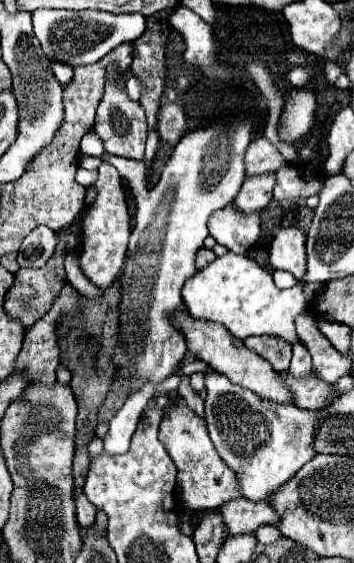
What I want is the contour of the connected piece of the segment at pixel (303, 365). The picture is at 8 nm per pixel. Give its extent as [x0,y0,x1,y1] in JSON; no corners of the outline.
[289,341,311,375]

